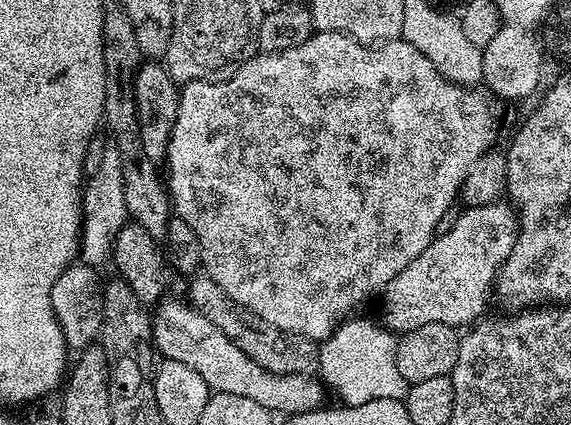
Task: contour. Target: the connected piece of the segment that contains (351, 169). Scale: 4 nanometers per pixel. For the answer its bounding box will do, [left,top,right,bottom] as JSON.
[165,30,497,344]

